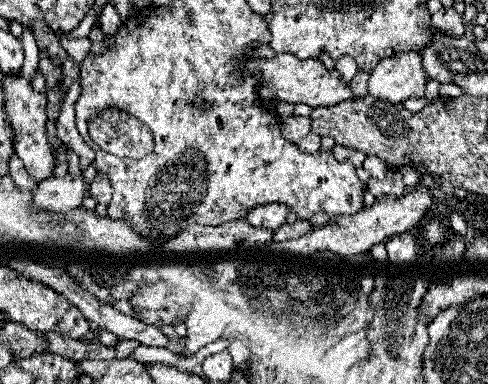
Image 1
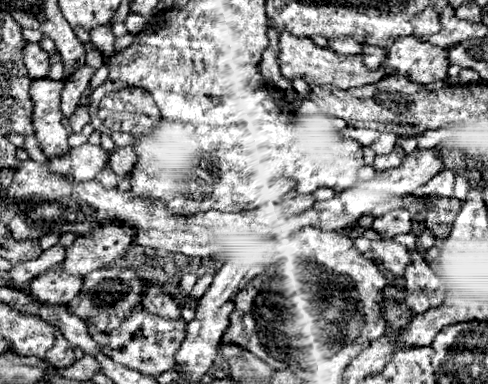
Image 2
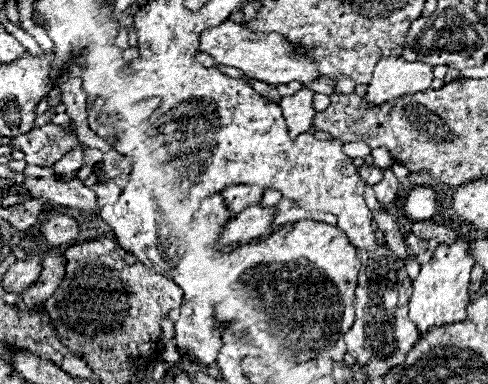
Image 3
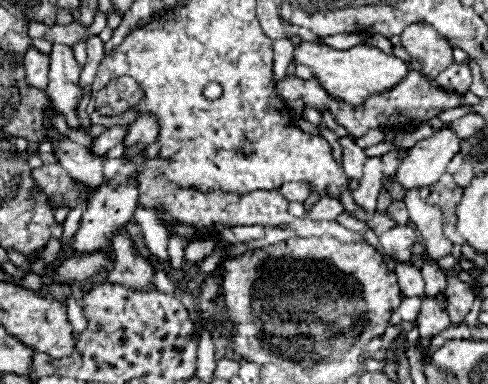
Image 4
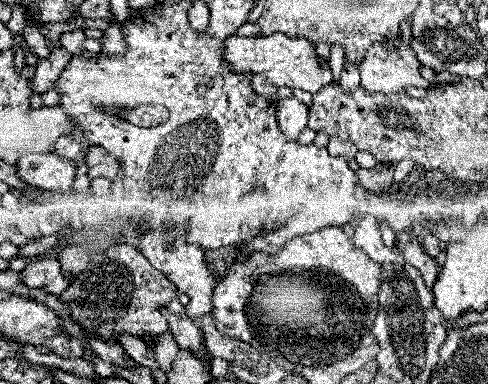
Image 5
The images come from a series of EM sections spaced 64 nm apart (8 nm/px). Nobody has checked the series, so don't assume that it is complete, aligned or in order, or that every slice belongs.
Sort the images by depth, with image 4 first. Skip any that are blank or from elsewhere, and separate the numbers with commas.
4, 2, 1, 5, 3

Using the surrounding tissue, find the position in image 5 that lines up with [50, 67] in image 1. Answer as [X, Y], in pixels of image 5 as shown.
[41, 52]

